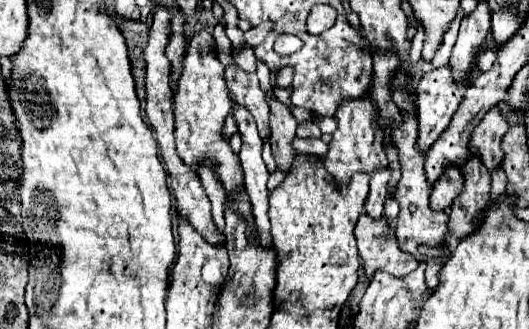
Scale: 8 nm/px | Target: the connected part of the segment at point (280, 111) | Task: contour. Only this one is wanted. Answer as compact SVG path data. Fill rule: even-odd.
M268 96L268 102L270 102L270 130L272 130L270 146L272 146L272 156L276 160L278 170L288 174L292 164L294 164L294 158L298 156L298 152L292 146L292 140L296 138L296 126L298 124L296 124L294 116L290 114L290 110L282 102L278 102L272 96Z

